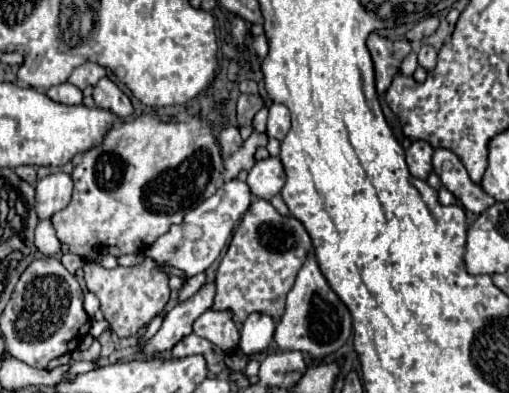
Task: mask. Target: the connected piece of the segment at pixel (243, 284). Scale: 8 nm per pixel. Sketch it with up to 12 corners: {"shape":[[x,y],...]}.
{"shape":[[255,199],[217,269],[213,309],[279,321],[311,237]]}

